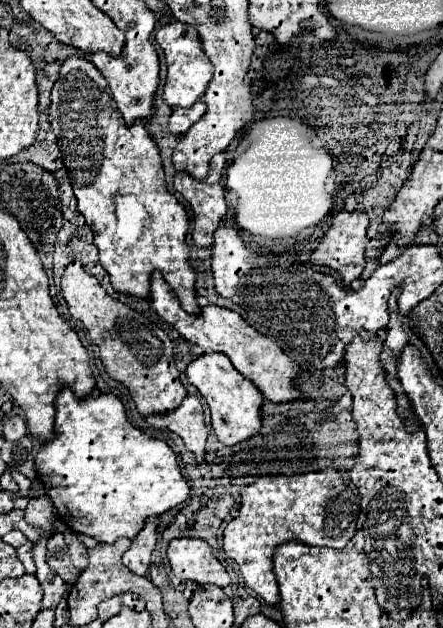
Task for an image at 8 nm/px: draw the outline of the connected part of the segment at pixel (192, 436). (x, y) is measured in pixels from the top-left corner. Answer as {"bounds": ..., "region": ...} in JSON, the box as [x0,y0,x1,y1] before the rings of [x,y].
{"bounds":[147,395,209,463],"region":[[[187,395],[185,401],[169,415],[149,415],[147,423],[153,427],[161,427],[177,433],[185,447],[195,455],[197,463],[203,463],[205,457],[205,441],[209,431],[203,423],[203,407],[195,395]]]}

